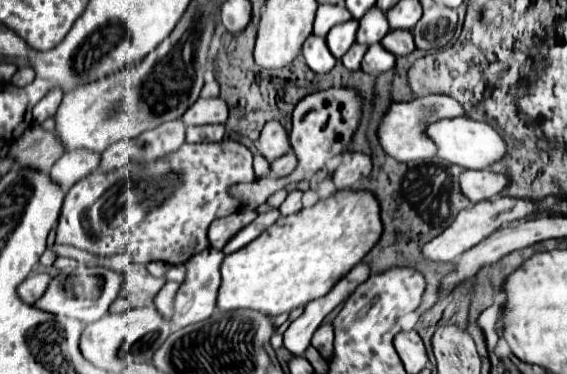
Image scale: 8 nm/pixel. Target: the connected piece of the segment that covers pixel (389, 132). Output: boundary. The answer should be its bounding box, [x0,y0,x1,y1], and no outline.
[377,96,463,162]

